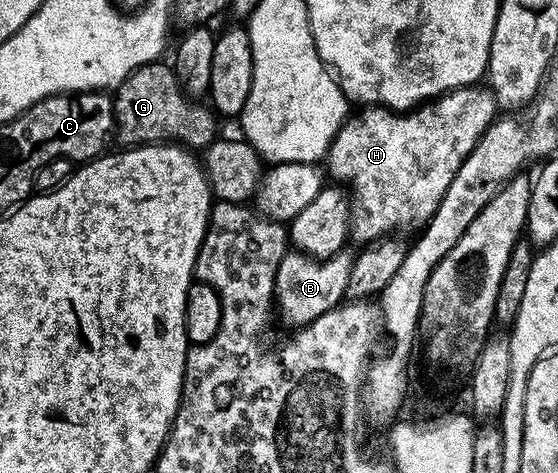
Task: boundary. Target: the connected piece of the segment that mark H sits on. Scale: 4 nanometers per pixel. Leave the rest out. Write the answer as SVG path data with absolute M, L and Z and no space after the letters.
M479 83L455 88L406 112L393 112L383 106L364 106L357 112L360 112L357 116L356 113L349 115L328 148L327 175L336 179L333 181L350 186L350 192L360 192L360 196L368 192L368 196L372 196L372 204L396 204L396 200L412 200L412 204L408 204L408 208L412 208L412 216L416 216L416 212L434 214L432 204L437 204L436 196L446 194L446 186L454 182L458 166L466 162L470 150L474 150L482 134L498 116L492 89Z

